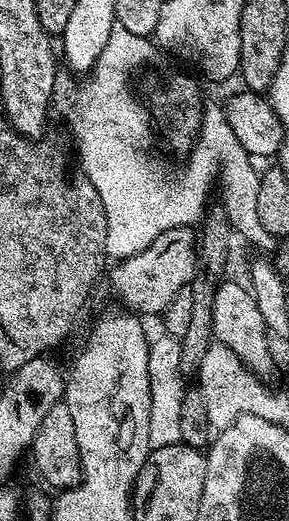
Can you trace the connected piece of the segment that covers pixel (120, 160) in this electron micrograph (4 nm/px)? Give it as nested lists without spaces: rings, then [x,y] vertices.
[[[121,26],[111,30],[101,57],[97,57],[89,77],[79,91],[79,120],[75,137],[79,141],[82,174],[101,197],[107,218],[107,255],[122,261],[149,249],[163,231],[191,227],[204,218],[208,210],[207,198],[215,183],[219,167],[211,151],[203,145],[190,152],[187,168],[167,179],[159,163],[150,155],[153,119],[148,108],[127,86],[135,71],[139,71],[154,57],[157,47],[148,37],[137,36]]]

